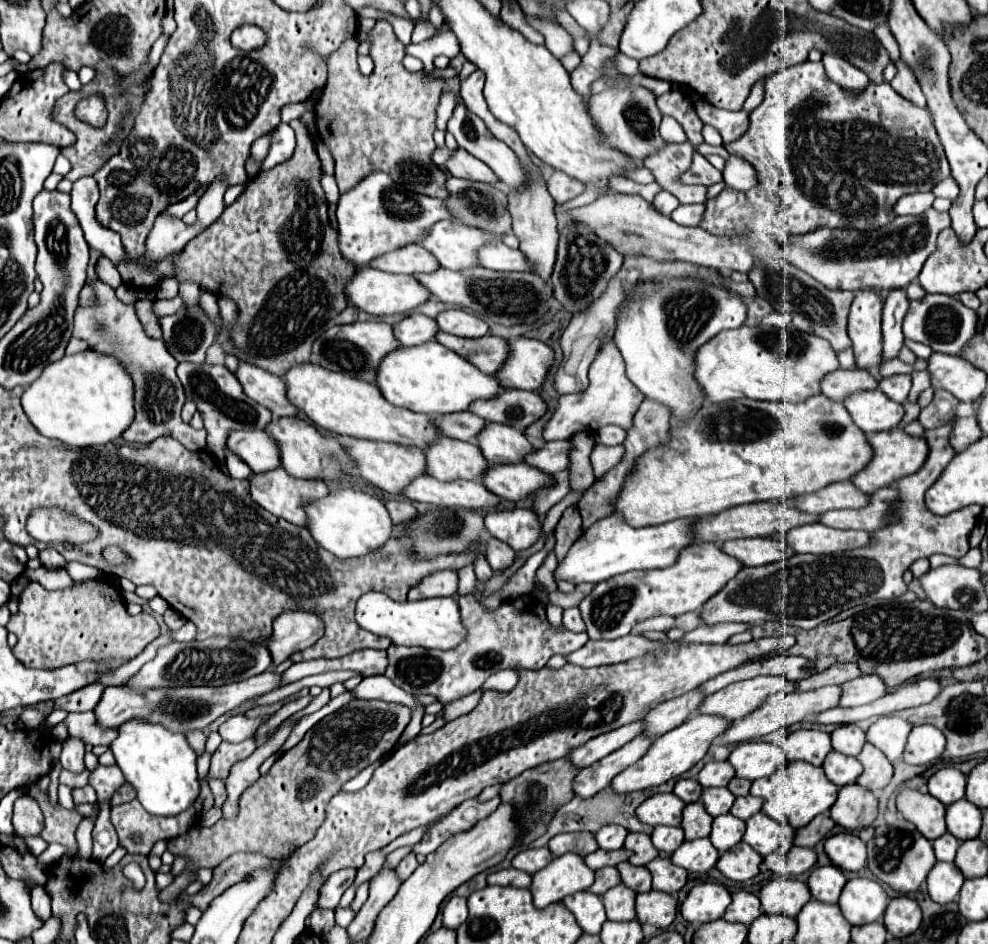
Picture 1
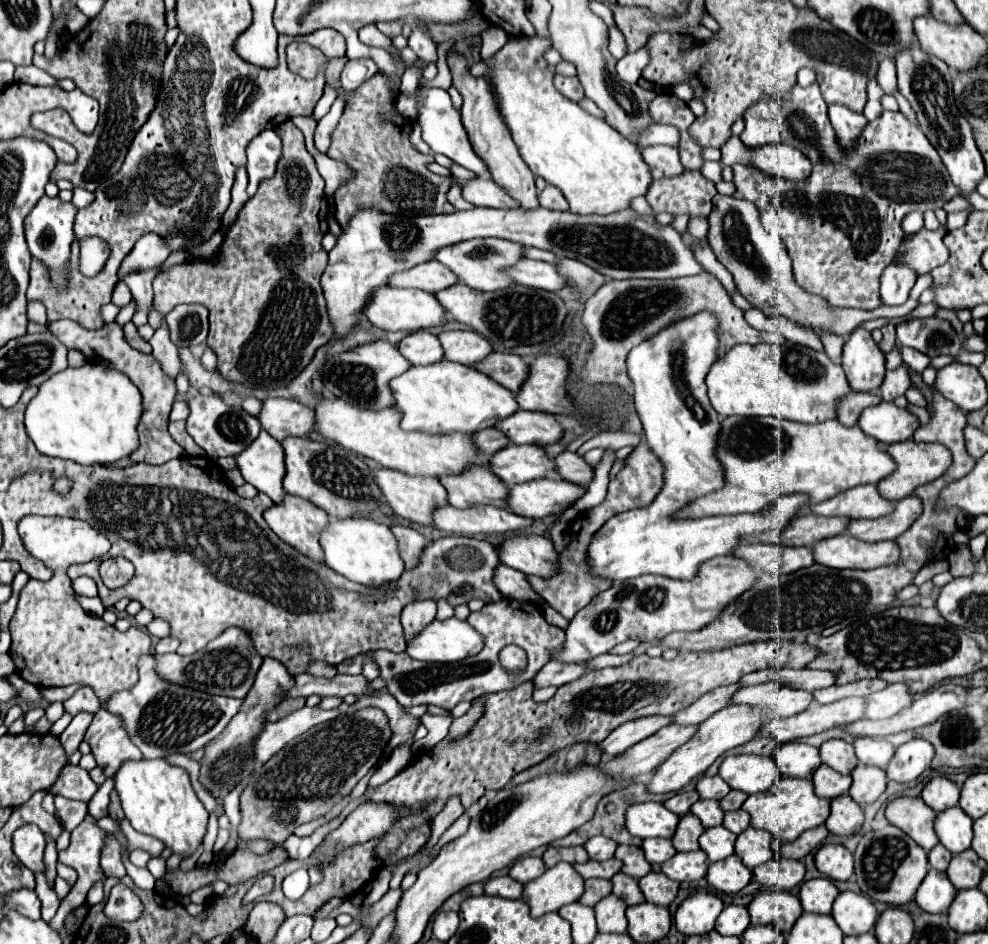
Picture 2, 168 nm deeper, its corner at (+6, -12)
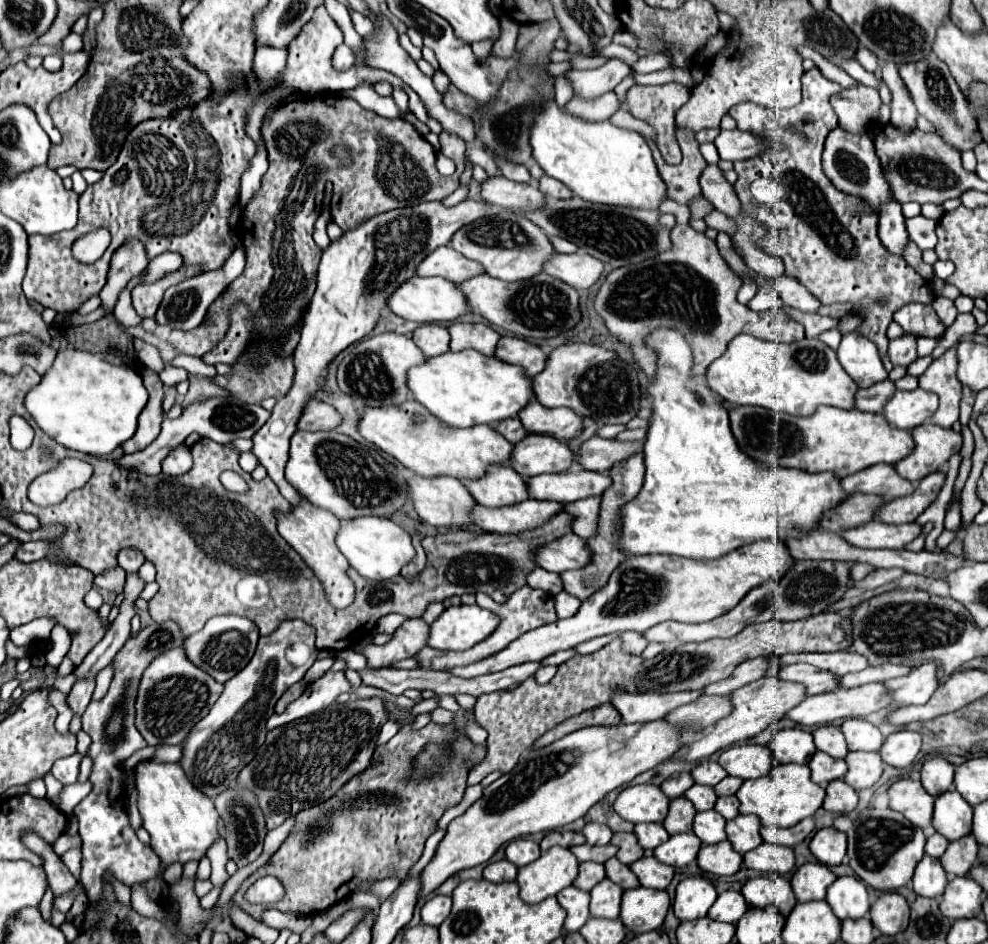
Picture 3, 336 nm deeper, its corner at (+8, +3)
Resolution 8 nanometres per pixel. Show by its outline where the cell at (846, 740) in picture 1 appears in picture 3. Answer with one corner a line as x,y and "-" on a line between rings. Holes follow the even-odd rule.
823,725
823,727
815,729
813,737
815,737
817,749
823,753
829,753
835,759
845,759
845,755
849,753
841,729
837,729
833,725

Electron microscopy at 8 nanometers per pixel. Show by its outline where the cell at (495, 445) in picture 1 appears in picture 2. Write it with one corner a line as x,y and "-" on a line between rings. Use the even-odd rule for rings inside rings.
513,442
489,458
489,468
509,488
555,472
555,464
541,446
515,446

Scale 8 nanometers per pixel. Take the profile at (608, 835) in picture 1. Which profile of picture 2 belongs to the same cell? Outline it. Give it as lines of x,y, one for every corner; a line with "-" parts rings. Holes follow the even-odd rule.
593,836
593,838
585,844
585,850
589,852
589,858
599,860
599,862
613,858
615,848
617,848
617,844
615,844
611,838
605,838
605,836

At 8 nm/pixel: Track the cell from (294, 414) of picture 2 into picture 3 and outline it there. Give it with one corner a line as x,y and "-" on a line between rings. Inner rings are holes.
309,399
307,405
303,407
297,429
303,429
303,431
331,431
339,423
341,423
341,417
331,405
323,403
323,401
317,401
317,399

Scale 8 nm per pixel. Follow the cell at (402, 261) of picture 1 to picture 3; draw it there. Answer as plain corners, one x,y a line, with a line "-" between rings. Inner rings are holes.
439,247
435,251
431,251
415,269
417,275
421,277
433,277
439,275
451,283
461,283
469,277
481,275
483,267
467,257
463,257
461,253
455,253
455,249
451,247

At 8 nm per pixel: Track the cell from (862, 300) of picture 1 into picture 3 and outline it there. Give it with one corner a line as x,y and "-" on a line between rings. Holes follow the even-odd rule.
857,331
843,335
837,359
859,387
871,387
873,383
887,379
887,369
875,343

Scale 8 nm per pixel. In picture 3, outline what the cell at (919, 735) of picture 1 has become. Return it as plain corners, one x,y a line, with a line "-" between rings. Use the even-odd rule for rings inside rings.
903,729
891,733
885,739
881,747
881,757
891,767
909,767
919,751
921,751
921,735
917,731

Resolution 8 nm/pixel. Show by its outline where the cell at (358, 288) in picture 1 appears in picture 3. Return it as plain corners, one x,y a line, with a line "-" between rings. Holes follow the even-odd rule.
413,277
401,283
395,293
387,299
387,307
391,313
415,321
415,323
435,323
435,321
455,321
467,313
467,301
459,287
441,277

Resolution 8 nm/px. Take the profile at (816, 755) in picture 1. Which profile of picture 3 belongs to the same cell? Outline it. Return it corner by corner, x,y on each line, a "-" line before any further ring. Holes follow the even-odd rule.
797,727
777,731
769,747
779,763
809,763
807,759
817,751
813,735

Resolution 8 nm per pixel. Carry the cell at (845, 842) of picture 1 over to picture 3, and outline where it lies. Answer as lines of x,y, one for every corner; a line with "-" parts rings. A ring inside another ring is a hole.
835,827
819,829
811,843
811,853
823,863
823,865
841,865
845,853
847,853
847,835
837,831

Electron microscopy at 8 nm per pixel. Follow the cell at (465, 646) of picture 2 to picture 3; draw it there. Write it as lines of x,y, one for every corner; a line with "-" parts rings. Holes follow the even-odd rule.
479,605
447,607
433,621
427,645
441,651
465,651
489,637
497,623
499,617

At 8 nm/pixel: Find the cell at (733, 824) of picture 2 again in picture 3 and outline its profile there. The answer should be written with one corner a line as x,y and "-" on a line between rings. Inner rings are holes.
735,795
719,797
715,803
715,811
719,811
725,819
735,819
739,815
739,801

